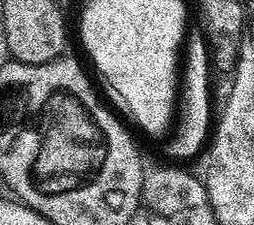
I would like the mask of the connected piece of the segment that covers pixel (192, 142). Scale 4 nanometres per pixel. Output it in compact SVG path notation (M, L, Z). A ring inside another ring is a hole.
M199 28L190 29L183 48L177 119L173 133L168 137L170 140L165 146L166 154L173 159L170 161L185 162L181 160L189 160L200 151L202 153L208 143L213 128L209 74L211 75L210 45L205 33Z

